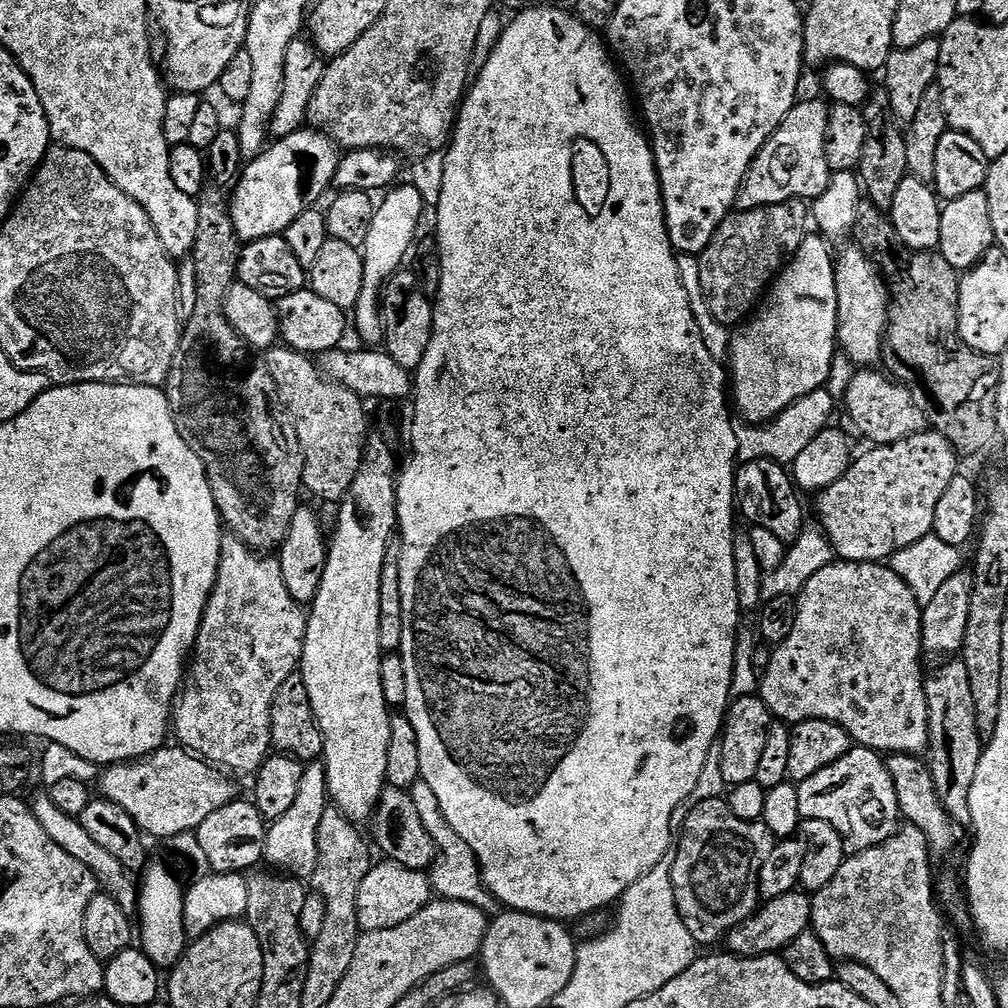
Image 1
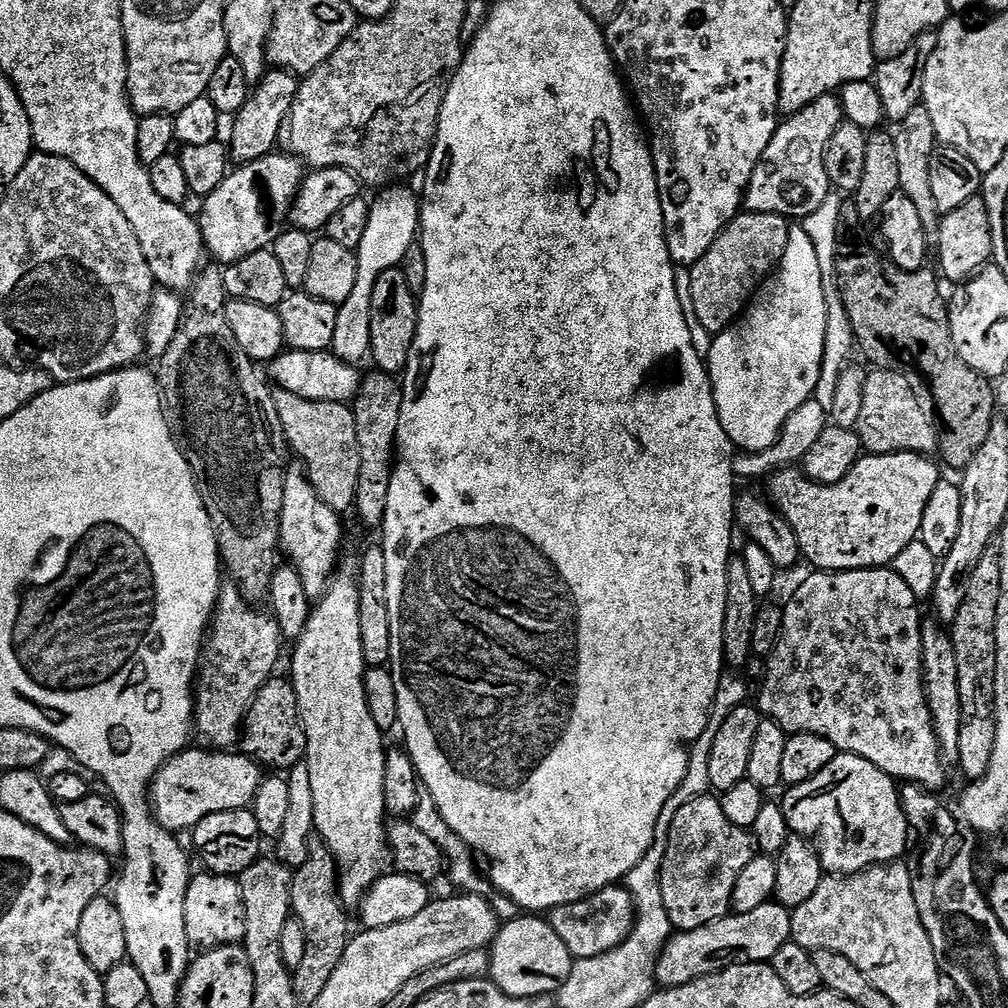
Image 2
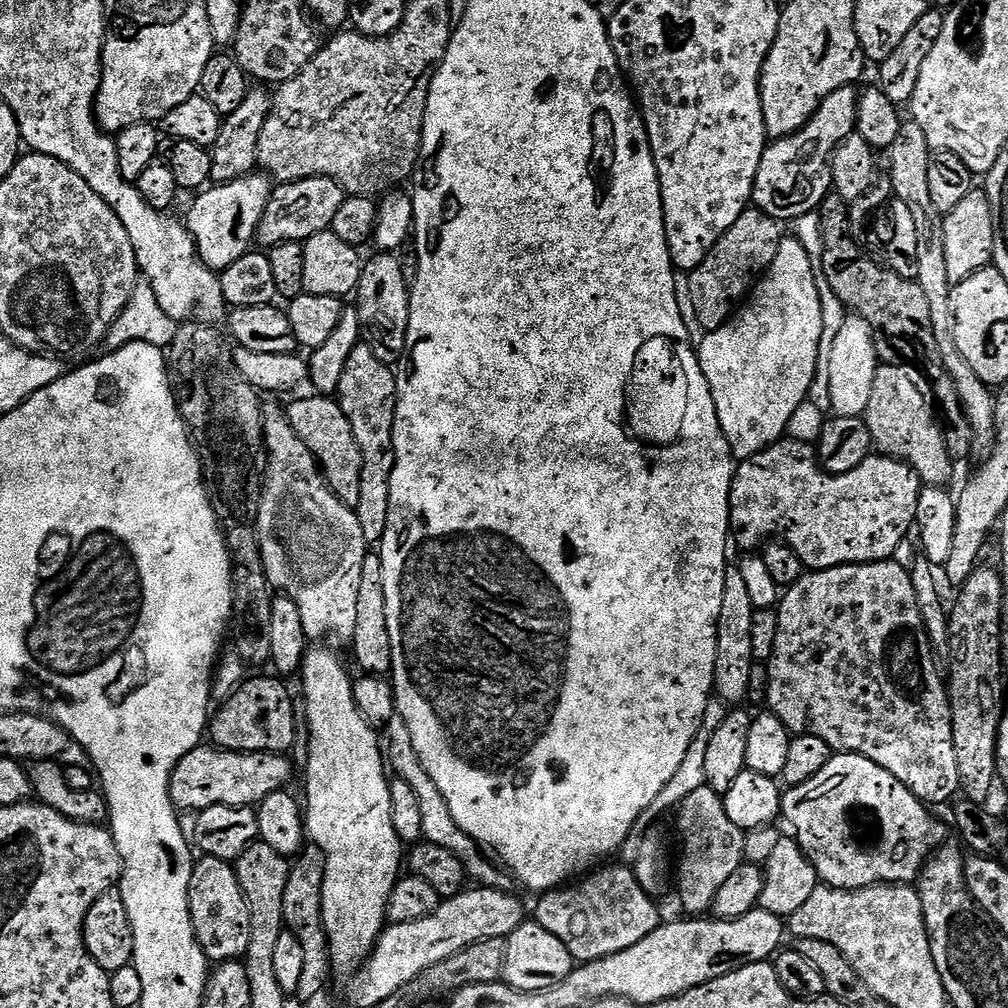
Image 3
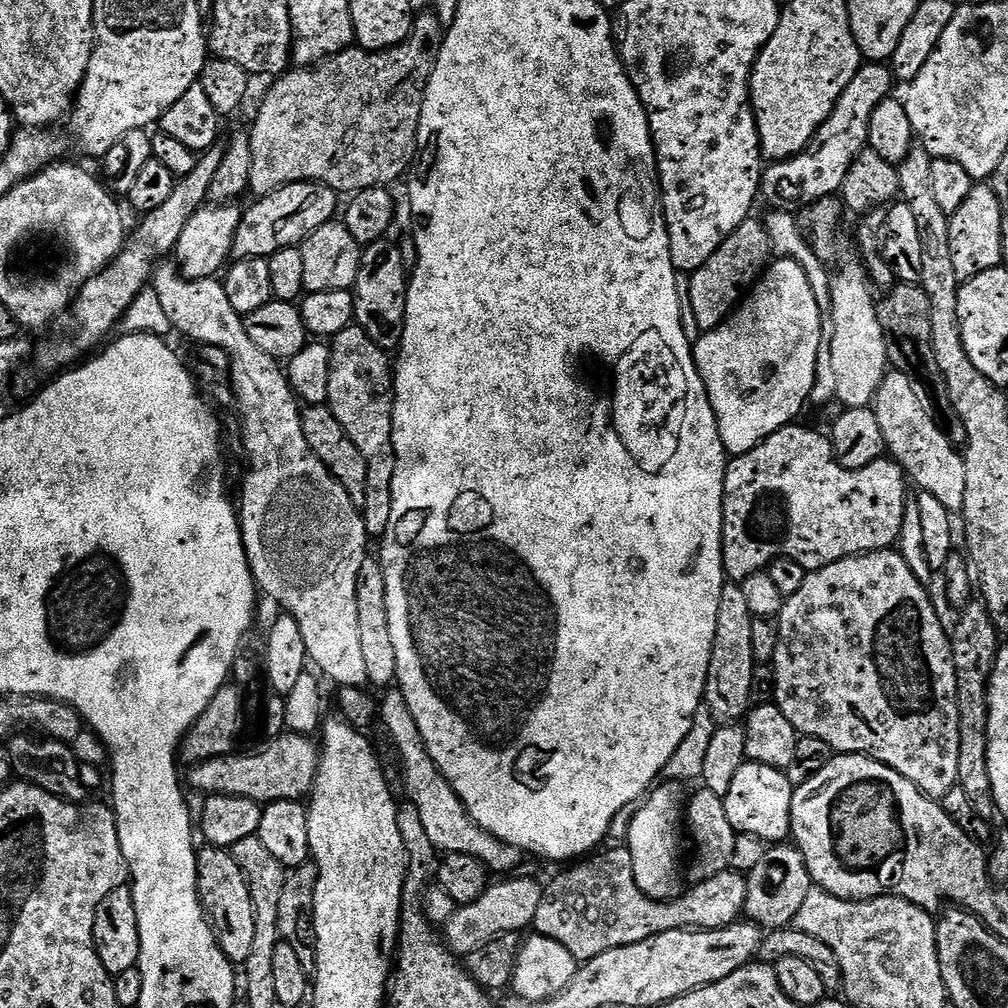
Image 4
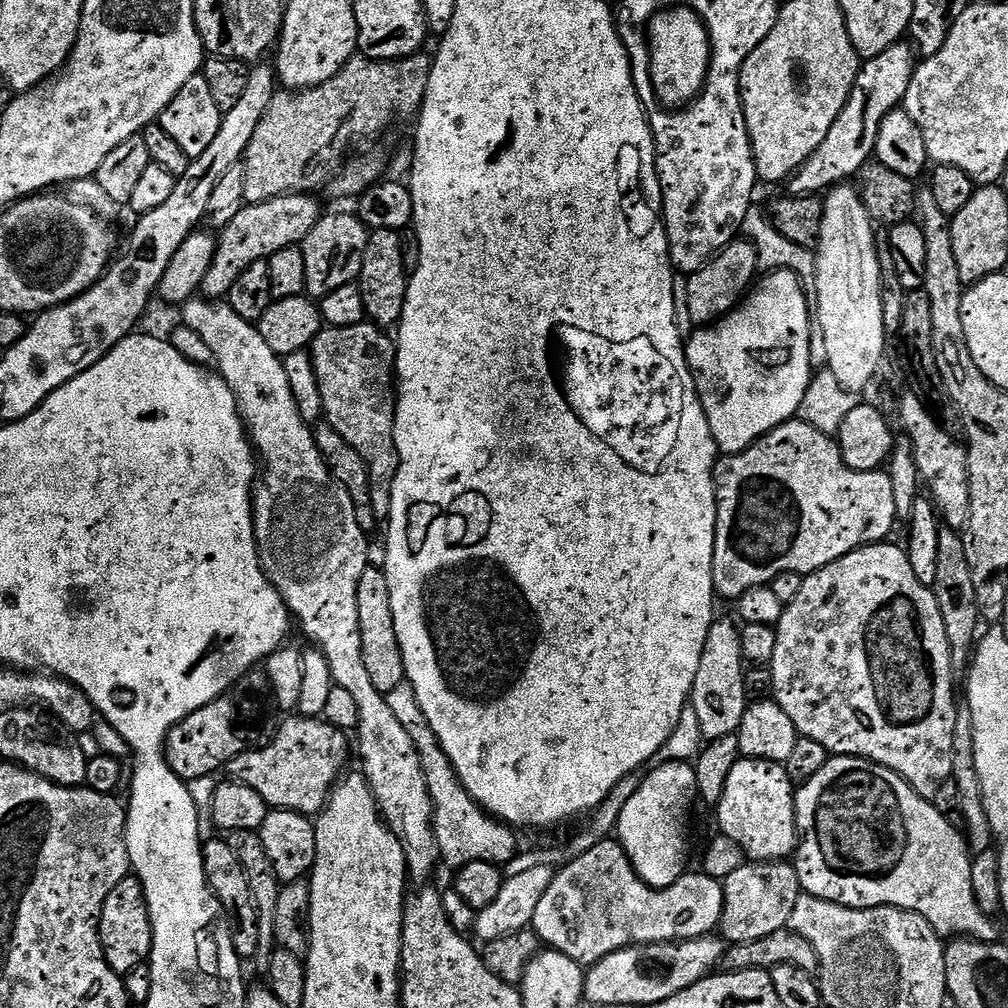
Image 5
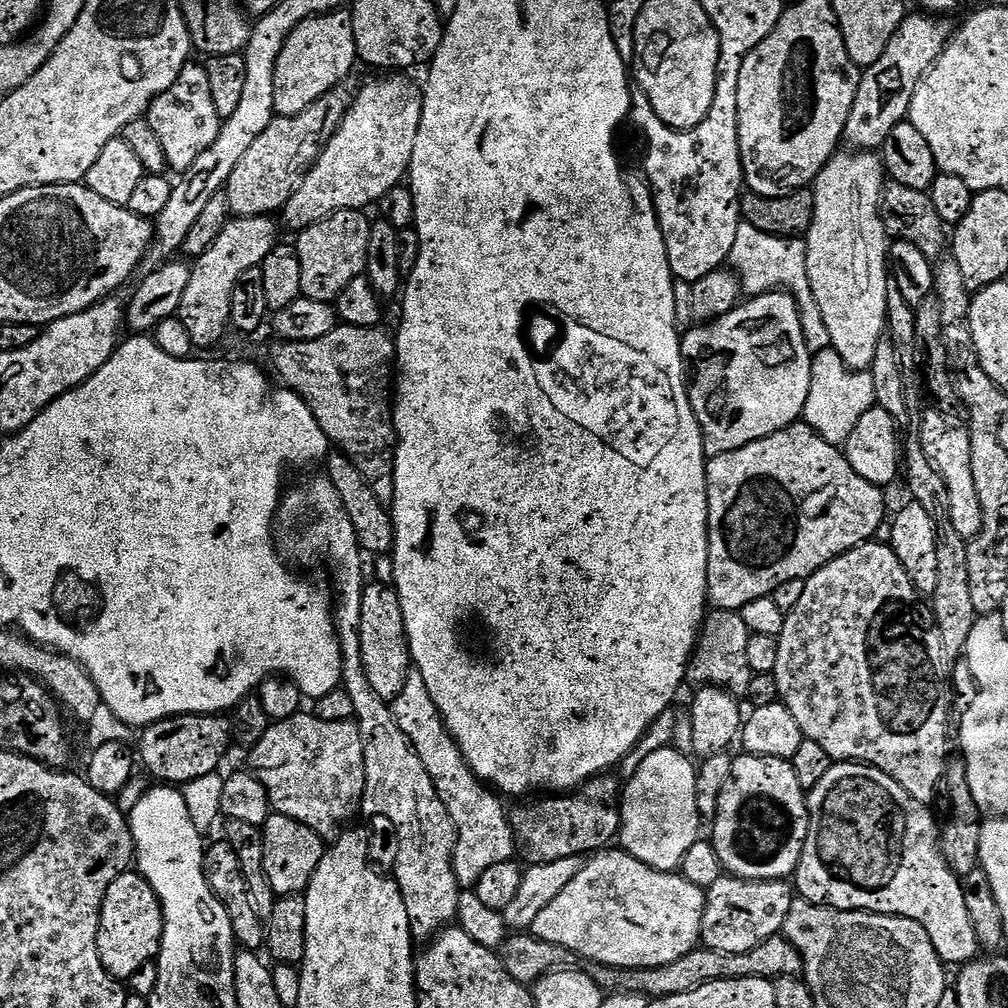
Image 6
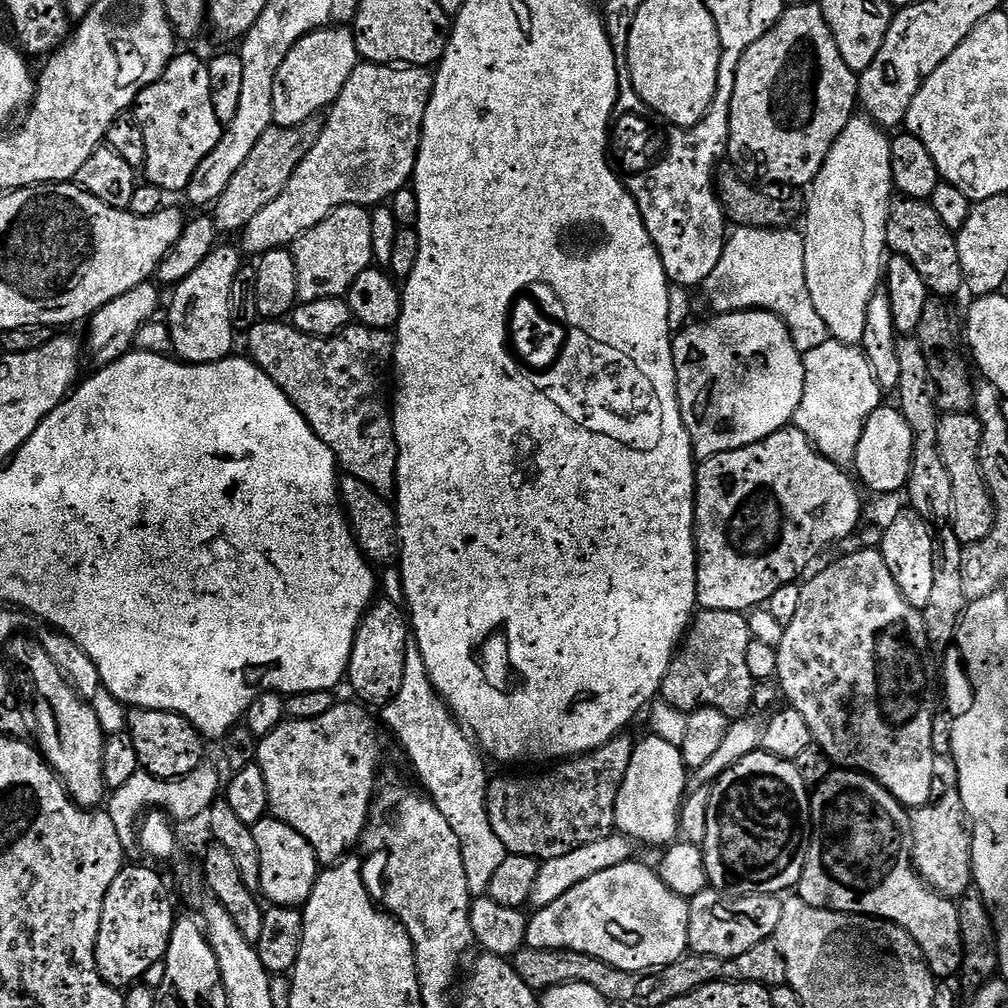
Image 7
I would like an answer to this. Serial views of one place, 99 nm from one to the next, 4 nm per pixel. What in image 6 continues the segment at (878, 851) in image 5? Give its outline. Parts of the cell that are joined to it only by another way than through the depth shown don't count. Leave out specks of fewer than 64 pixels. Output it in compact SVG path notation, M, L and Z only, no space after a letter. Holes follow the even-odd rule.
M855 762L833 763L832 768L826 770L826 778L822 778L822 782L818 782L818 786L814 786L807 793L807 797L808 837L806 838L806 846L802 850L800 864L794 873L795 891L803 899L809 900L811 904L837 908L843 912L873 912L883 916L910 918L914 922L918 922L918 926L922 926L922 930L926 930L926 934L930 934L930 942L934 946L938 958L946 966L971 964L973 960L981 955L978 934L974 934L974 926L970 926L970 915L969 911L966 910L961 877L957 876L954 870L950 870L946 858L940 853L940 832L938 831L938 824L936 828L936 820L932 817L931 812L933 809L929 805L920 804L914 798L910 798L910 794L906 794L906 790L902 790L902 786L898 786L898 782L894 782L894 778L890 778L890 774L872 768L869 764Z

